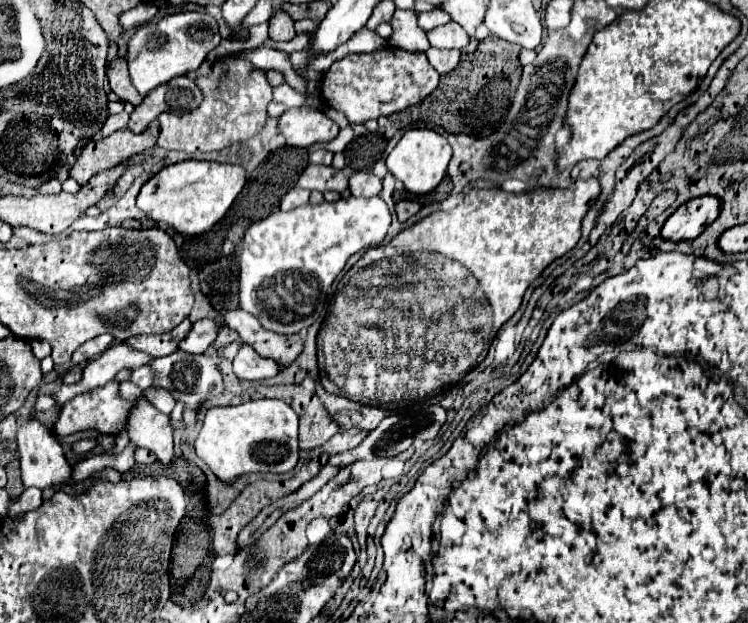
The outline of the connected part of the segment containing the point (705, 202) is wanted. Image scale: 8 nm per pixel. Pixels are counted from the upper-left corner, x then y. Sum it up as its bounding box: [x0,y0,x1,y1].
[661,196,721,244]

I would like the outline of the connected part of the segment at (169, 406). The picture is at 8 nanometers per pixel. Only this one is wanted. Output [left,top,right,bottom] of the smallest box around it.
[149,388,175,414]

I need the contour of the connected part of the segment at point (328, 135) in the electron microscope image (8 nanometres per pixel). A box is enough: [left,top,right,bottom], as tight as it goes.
[279,106,339,148]

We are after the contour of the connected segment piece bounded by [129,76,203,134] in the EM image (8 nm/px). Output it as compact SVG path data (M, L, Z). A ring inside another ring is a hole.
M177 76L177 80L169 80L169 84L161 84L161 88L153 88L149 96L133 110L129 118L129 130L139 134L143 132L159 112L191 112L201 104L201 92L195 82L187 76Z

